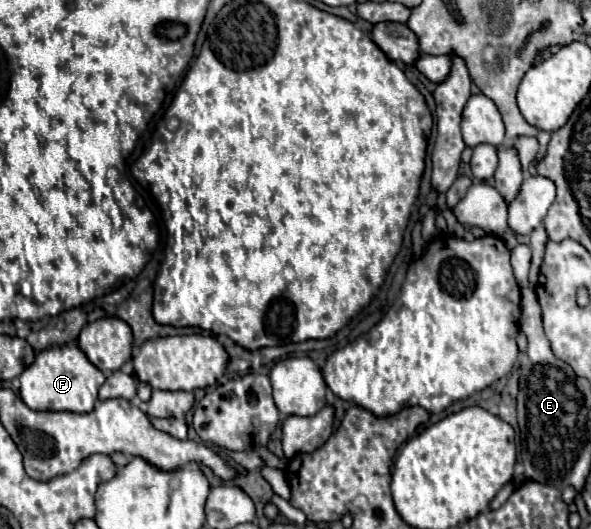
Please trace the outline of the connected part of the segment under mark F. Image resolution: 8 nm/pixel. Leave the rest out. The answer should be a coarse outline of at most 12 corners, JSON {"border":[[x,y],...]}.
{"border":[[50,347],[20,375],[34,411],[88,413],[104,373]]}

